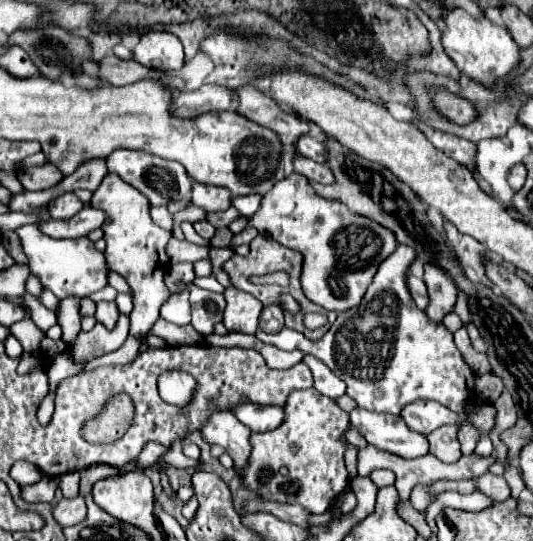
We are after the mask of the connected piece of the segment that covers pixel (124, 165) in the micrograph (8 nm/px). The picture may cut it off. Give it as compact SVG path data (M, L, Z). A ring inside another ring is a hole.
M117 149L107 157L109 171L115 171L123 181L139 189L151 205L169 205L171 201L179 201L191 193L191 179L185 171L185 167L179 161L161 159L143 151L129 151L129 149Z

